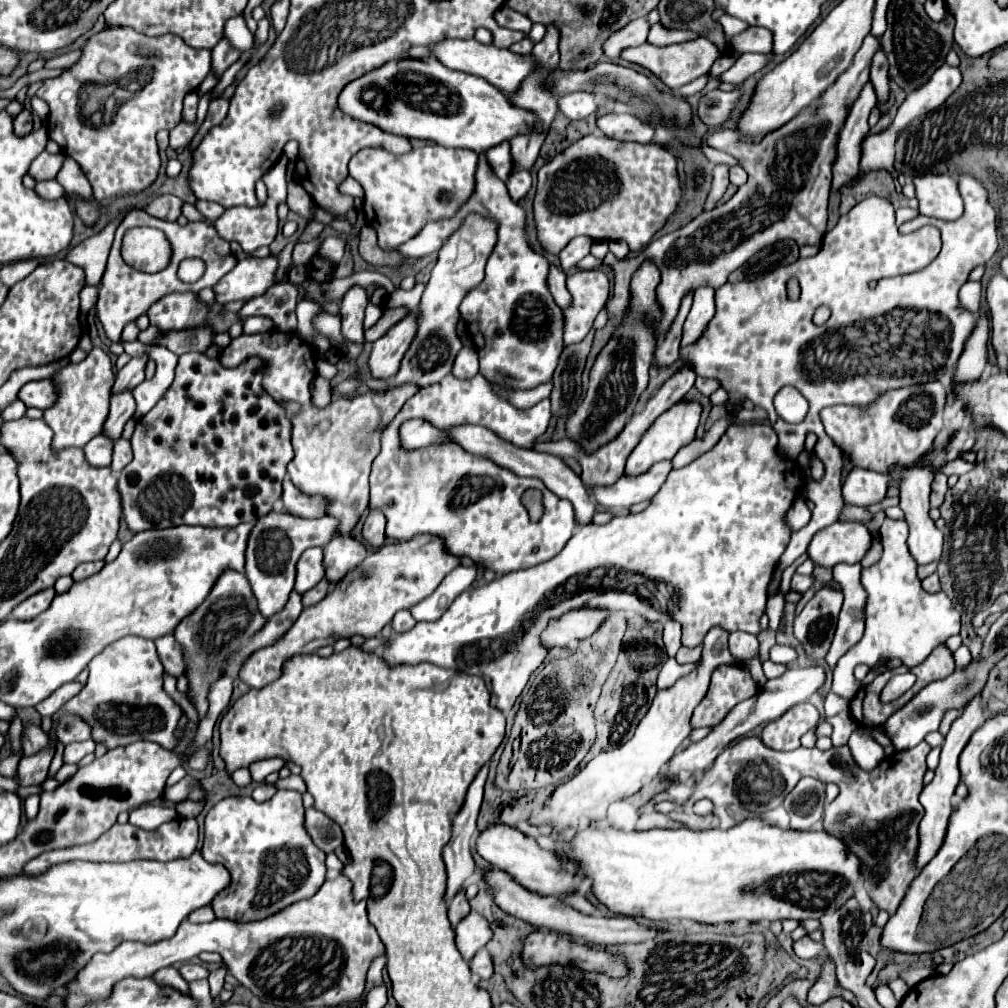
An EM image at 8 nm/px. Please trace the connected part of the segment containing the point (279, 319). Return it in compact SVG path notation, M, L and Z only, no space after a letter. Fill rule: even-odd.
M295 282L273 284L263 296L257 296L237 312L239 320L249 316L269 316L281 332L295 332L295 306L299 300L299 286Z

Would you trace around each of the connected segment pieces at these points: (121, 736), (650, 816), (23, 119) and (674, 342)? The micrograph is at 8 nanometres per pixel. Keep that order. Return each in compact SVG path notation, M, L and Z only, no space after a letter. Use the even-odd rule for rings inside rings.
M135 636L117 640L117 644L111 644L89 662L89 680L85 688L53 716L53 722L63 712L79 714L91 724L93 740L107 744L107 748L151 740L171 750L177 744L175 728L183 716L179 704L175 704L163 690L163 666L153 640Z
M645 812L641 814L635 830L653 830L653 828L679 828L681 824L673 822L669 816L659 812Z
M25 108L25 110L15 118L15 132L17 132L19 136L23 136L25 132L31 132L31 126L33 126L33 112Z
M685 296L685 300L681 302L681 312L677 314L677 320L673 322L673 328L669 330L669 336L665 336L665 342L661 342L655 350L655 360L657 364L673 364L673 360L677 360L679 356L679 342L681 342L681 326L687 318L687 312L691 308L691 296Z

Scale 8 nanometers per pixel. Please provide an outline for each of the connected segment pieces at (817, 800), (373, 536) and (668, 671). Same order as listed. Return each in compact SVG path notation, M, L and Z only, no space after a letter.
M801 778L799 784L785 796L783 808L791 816L795 830L809 830L823 818L825 784L815 778Z
M369 510L363 526L363 538L367 548L379 548L385 544L385 516L381 512Z
M669 658L663 666L661 666L661 672L657 676L657 684L667 684L667 682L673 682L679 678L679 674L689 674L697 664L677 664L675 658Z

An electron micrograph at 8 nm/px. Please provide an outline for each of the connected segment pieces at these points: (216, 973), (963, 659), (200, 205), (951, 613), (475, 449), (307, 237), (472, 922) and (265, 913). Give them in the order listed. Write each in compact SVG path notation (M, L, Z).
M219 968L219 970L213 970L209 974L209 986L211 986L211 998L217 998L219 992L223 990L223 978L225 978L227 970L225 968Z
M961 646L961 648L953 654L953 658L955 658L955 666L957 666L957 668L967 668L967 666L973 662L971 652L969 652L969 648L965 648L965 646Z
M197 200L195 202L195 208L209 220L209 222L213 222L213 220L217 220L217 216L221 216L223 212L225 212L225 208L221 208L219 204L213 204L213 202L203 202L203 200Z
M885 520L883 526L881 526L881 542L883 542L883 560L879 560L875 566L871 568L865 568L863 574L861 574L861 582L863 582L863 588L867 590L867 606L865 606L865 634L863 638L851 646L841 658L839 662L835 664L833 668L833 686L831 690L847 700L851 700L857 690L855 690L855 684L853 684L853 670L857 664L867 664L867 666L873 666L879 658L901 658L905 666L917 666L921 664L929 652L933 648L937 648L939 644L943 644L949 636L953 634L959 634L959 612L953 608L951 600L947 596L939 596L939 594L929 594L929 592L923 592L921 588L921 580L917 578L917 562L915 558L909 554L909 548L907 552L903 550L903 540L907 536L905 528L901 526L903 522L899 520Z
M471 424L469 426L457 426L457 428L451 428L449 430L449 436L453 440L457 440L467 452L473 452L473 454L479 454L479 456L487 456L493 462L501 464L503 468L509 468L517 476L537 476L537 478L541 478L551 492L555 492L559 498L567 498L573 504L575 516L577 516L577 522L579 524L589 524L591 522L591 518L595 514L595 504L589 500L587 488L583 486L581 478L559 456L543 454L543 452L537 452L537 450L517 448L513 444L503 442L501 438L497 438L491 430L487 430L483 426L471 426Z
M315 221L309 222L305 231L300 236L299 241L309 242L309 241L314 240L320 236L323 229L324 229L324 225L322 223L315 222Z
M469 912L461 924L455 928L455 946L461 952L463 960L471 960L479 948L483 948L489 942L491 930L489 924L485 924L485 918L477 916L475 912Z
M295 790L277 794L259 804L251 796L231 796L217 802L205 816L205 840L201 854L205 860L225 864L233 878L233 888L213 900L217 918L247 924L263 920L289 904L311 898L325 882L325 852L321 852L303 828L305 808Z

